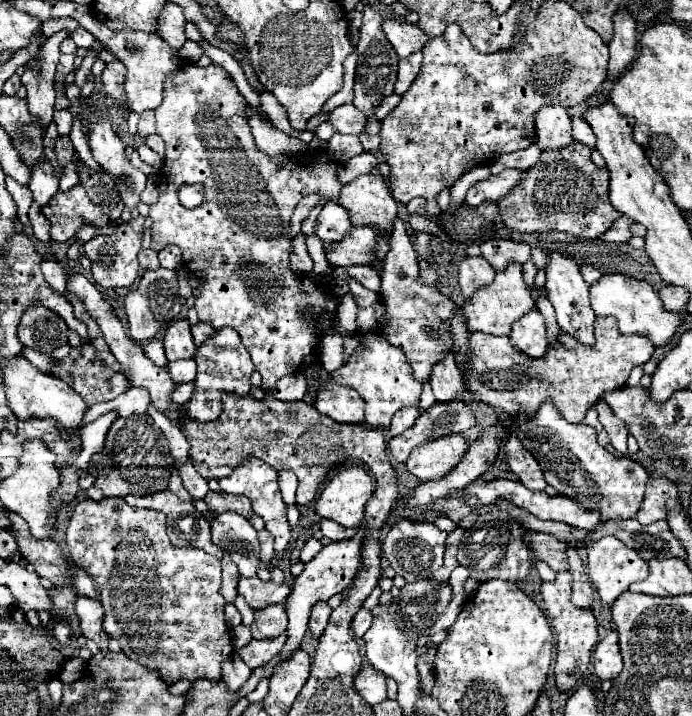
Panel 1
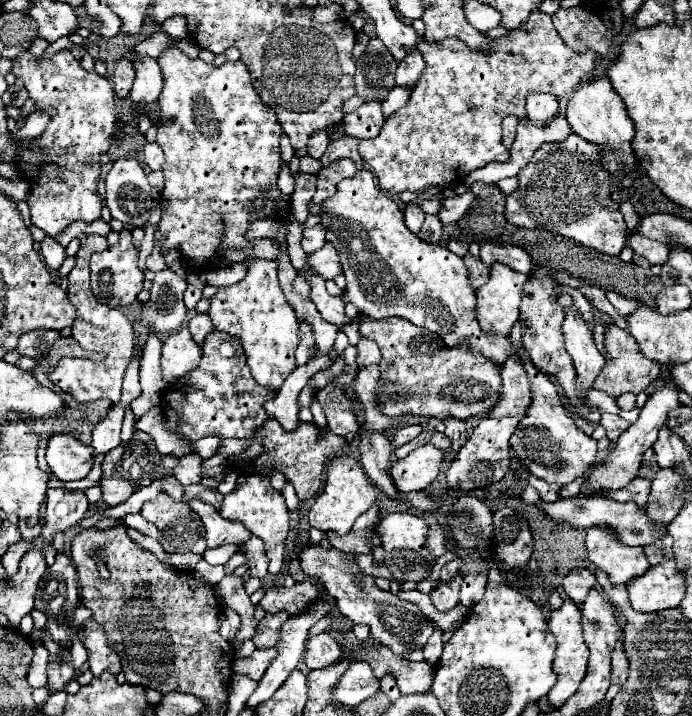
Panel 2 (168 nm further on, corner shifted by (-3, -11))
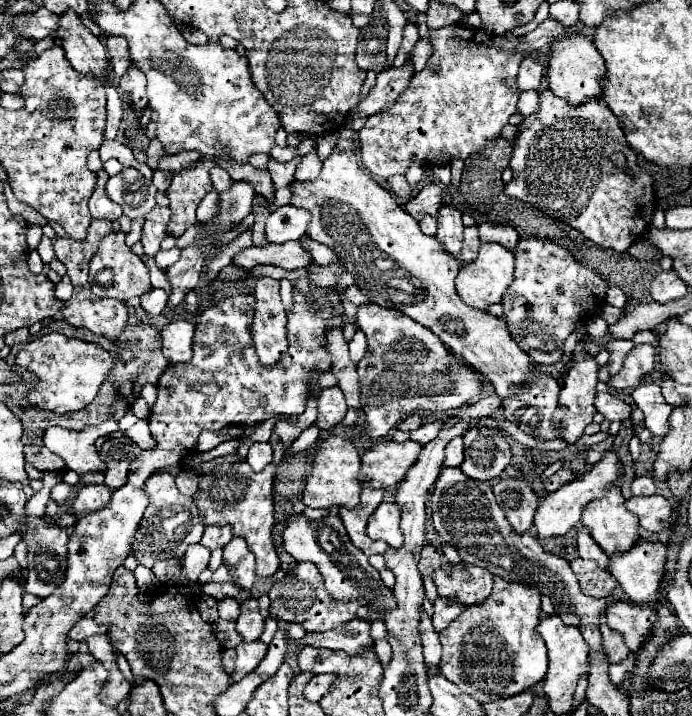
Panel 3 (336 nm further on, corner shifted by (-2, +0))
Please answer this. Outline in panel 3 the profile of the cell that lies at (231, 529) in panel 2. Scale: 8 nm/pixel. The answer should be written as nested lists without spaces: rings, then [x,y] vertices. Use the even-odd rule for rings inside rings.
[[[227,525],[227,527],[209,527],[209,529],[205,529],[205,533],[203,533],[201,545],[205,545],[209,551],[213,551],[213,549],[217,549],[217,547],[225,547],[231,539],[233,539],[233,535],[231,535],[229,525]]]

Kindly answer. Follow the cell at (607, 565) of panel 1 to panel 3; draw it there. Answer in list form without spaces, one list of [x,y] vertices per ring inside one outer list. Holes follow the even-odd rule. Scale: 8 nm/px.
[[[615,485],[605,497],[585,505],[581,523],[591,529],[593,539],[607,555],[627,551],[639,539],[637,517],[625,509],[621,489]]]

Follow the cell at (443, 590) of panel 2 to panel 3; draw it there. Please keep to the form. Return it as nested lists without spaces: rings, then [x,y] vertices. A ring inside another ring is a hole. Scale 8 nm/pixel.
[[[437,599],[435,603],[433,603],[433,607],[435,607],[435,613],[433,613],[433,629],[437,631],[437,633],[441,633],[453,619],[457,619],[457,615],[463,611],[461,609],[461,605],[457,605],[457,603],[449,603],[449,601],[445,601],[445,599]]]

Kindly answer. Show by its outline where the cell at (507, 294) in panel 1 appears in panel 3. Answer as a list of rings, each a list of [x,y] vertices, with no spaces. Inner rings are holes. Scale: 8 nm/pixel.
[[[481,243],[477,259],[463,263],[461,269],[459,269],[459,275],[457,275],[457,281],[455,281],[459,297],[467,305],[477,307],[477,309],[487,309],[487,305],[491,305],[491,303],[501,303],[505,289],[513,281],[513,267],[515,267],[513,251],[509,251],[509,249],[505,249],[503,245],[497,245],[497,243]]]

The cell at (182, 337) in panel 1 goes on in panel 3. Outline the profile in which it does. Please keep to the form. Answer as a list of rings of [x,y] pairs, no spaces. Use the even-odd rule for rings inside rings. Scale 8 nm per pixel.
[[[171,321],[163,331],[163,355],[171,363],[187,363],[193,355],[193,333],[195,325],[191,321]]]

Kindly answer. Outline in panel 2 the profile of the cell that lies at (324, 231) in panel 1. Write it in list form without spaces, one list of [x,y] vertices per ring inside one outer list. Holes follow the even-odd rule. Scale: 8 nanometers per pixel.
[[[316,224],[310,228],[304,228],[304,236],[302,236],[302,248],[310,254],[316,252],[318,248],[322,248],[322,244],[326,244],[326,226],[324,224]]]

